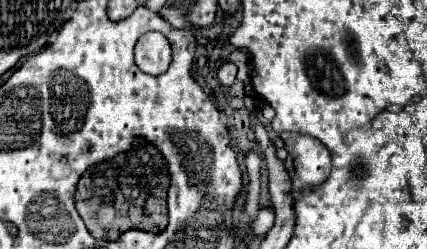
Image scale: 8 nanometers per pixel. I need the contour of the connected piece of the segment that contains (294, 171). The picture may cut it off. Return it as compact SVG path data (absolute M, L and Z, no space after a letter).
M282 134L280 138L288 150L284 164L294 192L316 188L330 176L330 152L320 140L306 134Z

